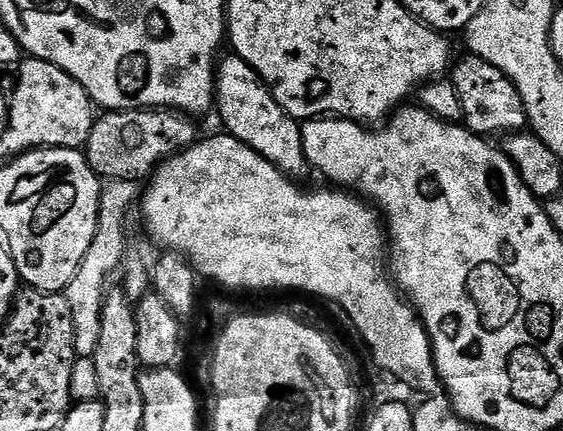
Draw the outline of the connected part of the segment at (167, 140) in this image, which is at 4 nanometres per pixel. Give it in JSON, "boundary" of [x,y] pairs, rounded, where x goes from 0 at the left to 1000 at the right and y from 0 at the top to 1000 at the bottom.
{"boundary":[[[233,251],[226,260],[188,258],[167,276],[165,299],[147,350],[167,399],[187,418],[249,420],[302,362],[350,332],[353,309],[343,278],[348,276],[341,267],[291,251]]]}

